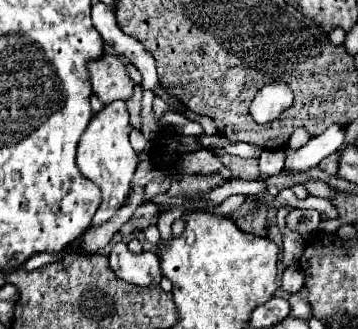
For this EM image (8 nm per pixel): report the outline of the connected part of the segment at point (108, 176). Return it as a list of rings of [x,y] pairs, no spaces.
[[[115,100],[115,102],[107,104],[101,110],[101,114],[95,114],[91,118],[87,130],[83,132],[83,136],[79,140],[77,166],[85,178],[89,178],[91,182],[95,182],[101,188],[103,202],[101,202],[97,214],[93,216],[89,228],[99,226],[101,222],[107,222],[125,204],[127,194],[129,194],[129,184],[131,184],[137,164],[141,160],[149,160],[149,158],[151,158],[149,146],[141,154],[137,154],[129,144],[129,112],[127,112],[123,100]]]

